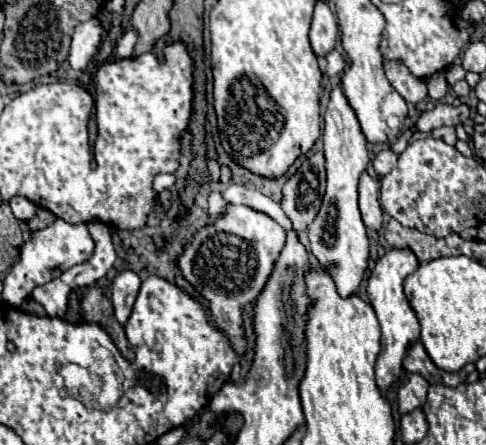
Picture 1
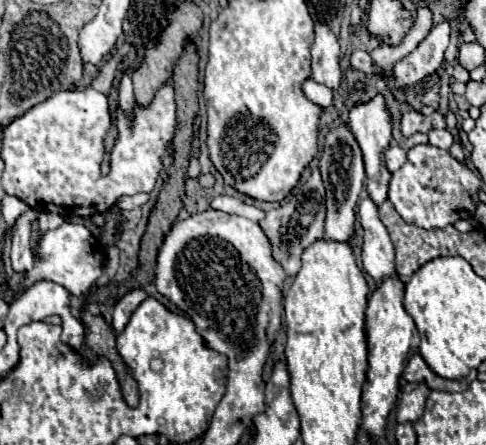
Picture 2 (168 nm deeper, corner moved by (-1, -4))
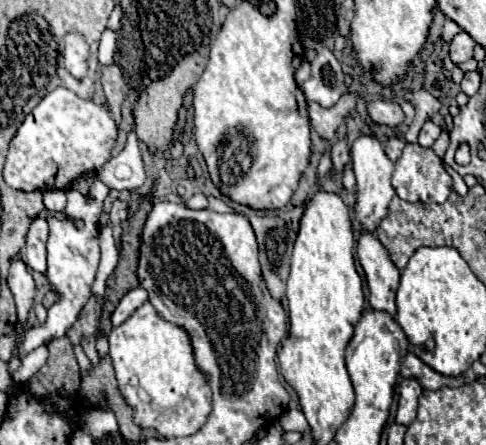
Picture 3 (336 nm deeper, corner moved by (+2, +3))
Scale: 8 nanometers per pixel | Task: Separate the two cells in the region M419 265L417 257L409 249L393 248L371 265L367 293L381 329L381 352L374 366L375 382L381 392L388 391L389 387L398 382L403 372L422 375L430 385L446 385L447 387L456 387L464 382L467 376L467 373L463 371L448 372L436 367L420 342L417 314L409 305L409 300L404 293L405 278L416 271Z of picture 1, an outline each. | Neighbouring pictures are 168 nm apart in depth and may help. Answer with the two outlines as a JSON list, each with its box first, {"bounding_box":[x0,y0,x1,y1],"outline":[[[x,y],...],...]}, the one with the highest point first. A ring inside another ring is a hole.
[{"bounding_box":[367,248,420,392],"outline":[[[393,248],[371,265],[367,293],[381,329],[381,352],[374,366],[375,382],[381,392],[388,391],[389,387],[400,380],[404,370],[402,367],[404,357],[408,354],[411,343],[420,340],[417,314],[409,305],[409,300],[404,293],[405,278],[416,271],[419,265],[417,257],[409,249]]]},{"bounding_box":[402,340,467,387],"outline":[[[420,340],[411,343],[408,354],[404,357],[402,367],[404,367],[403,372],[422,375],[430,385],[456,387],[461,382],[464,382],[467,376],[467,373],[463,371],[448,372],[436,367],[435,363],[429,358]]]}]

